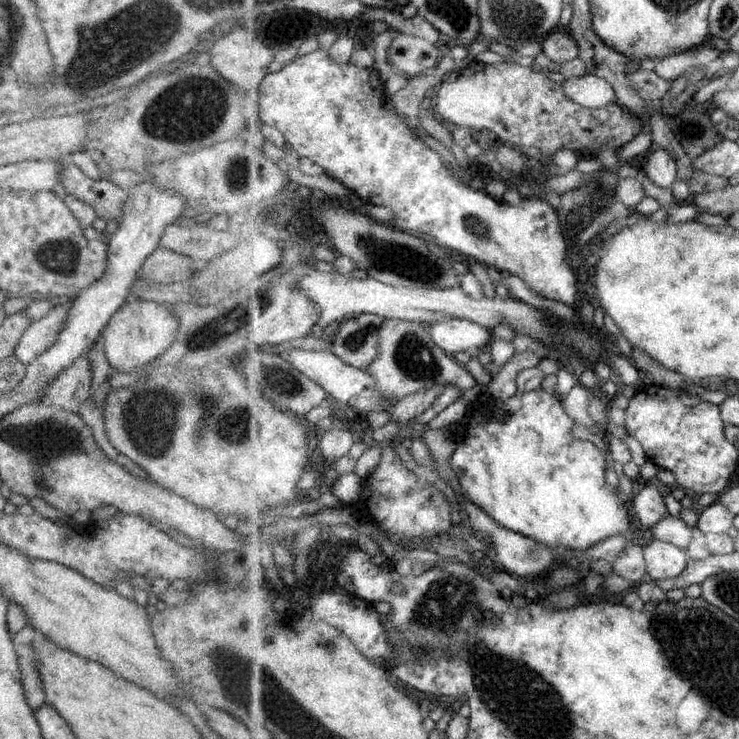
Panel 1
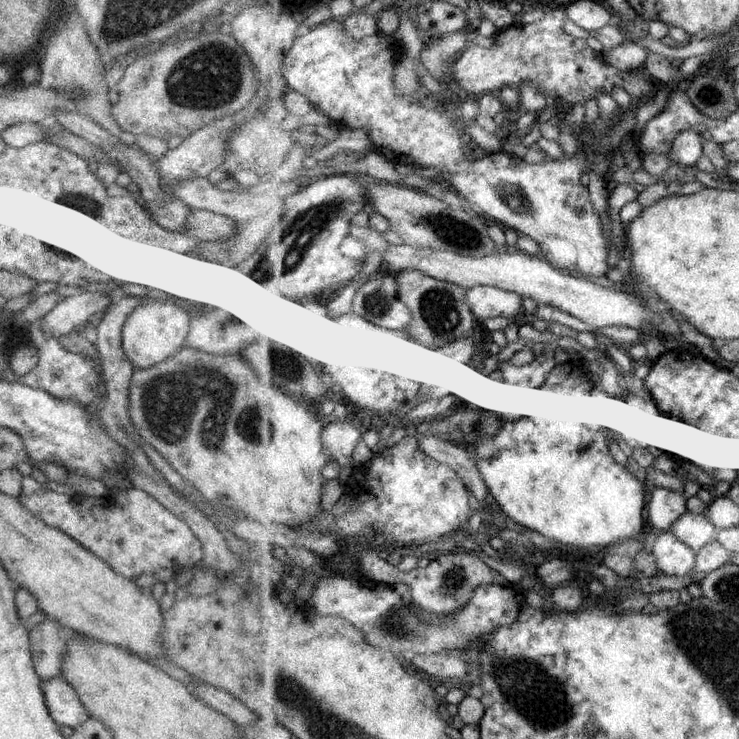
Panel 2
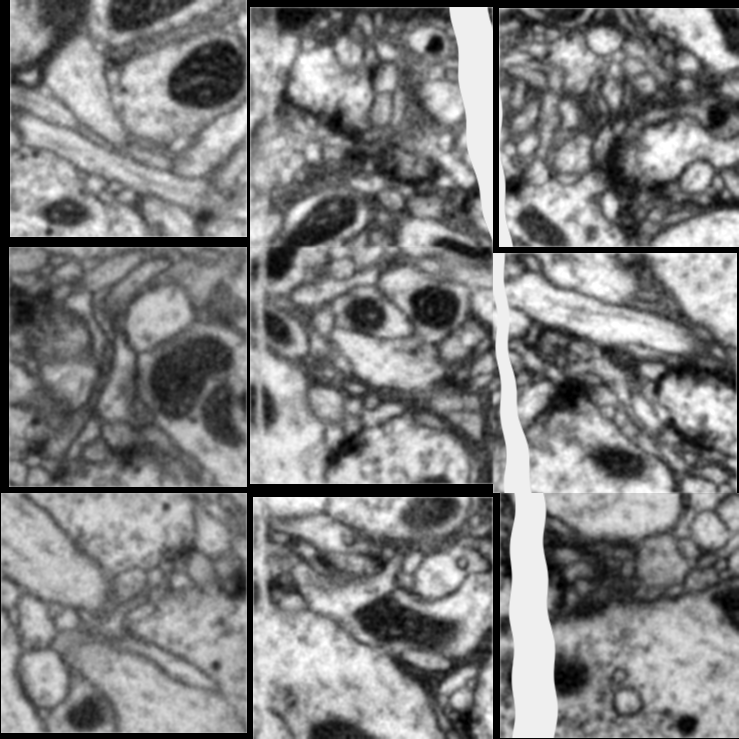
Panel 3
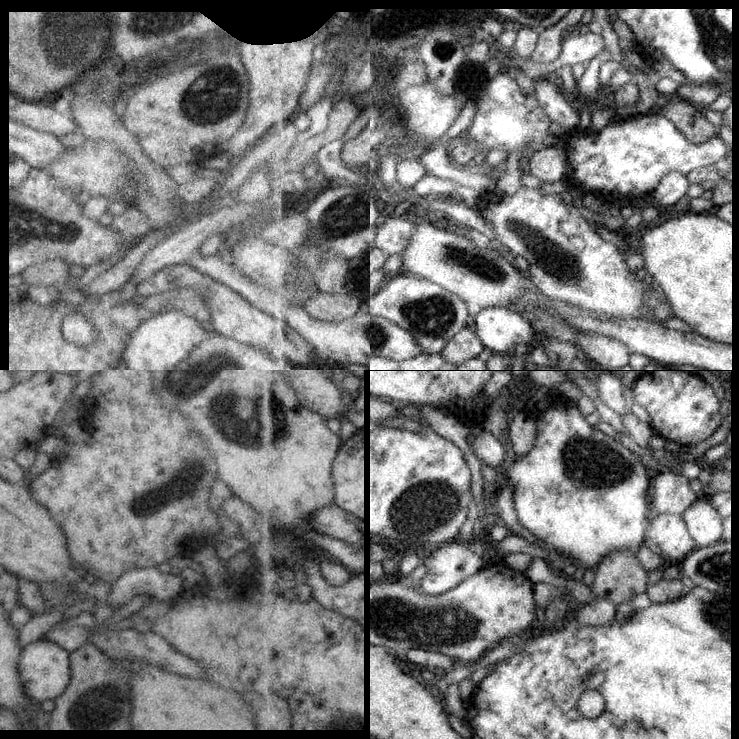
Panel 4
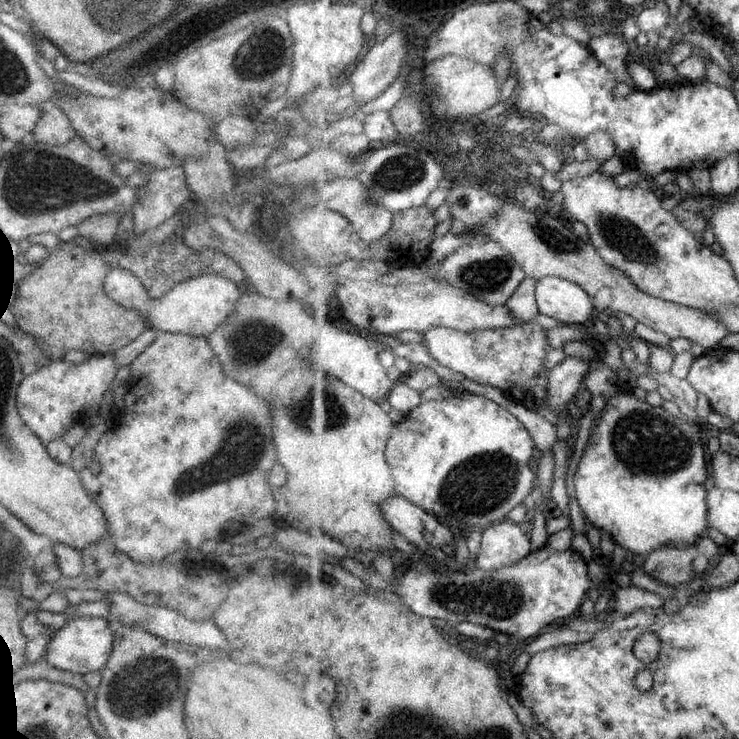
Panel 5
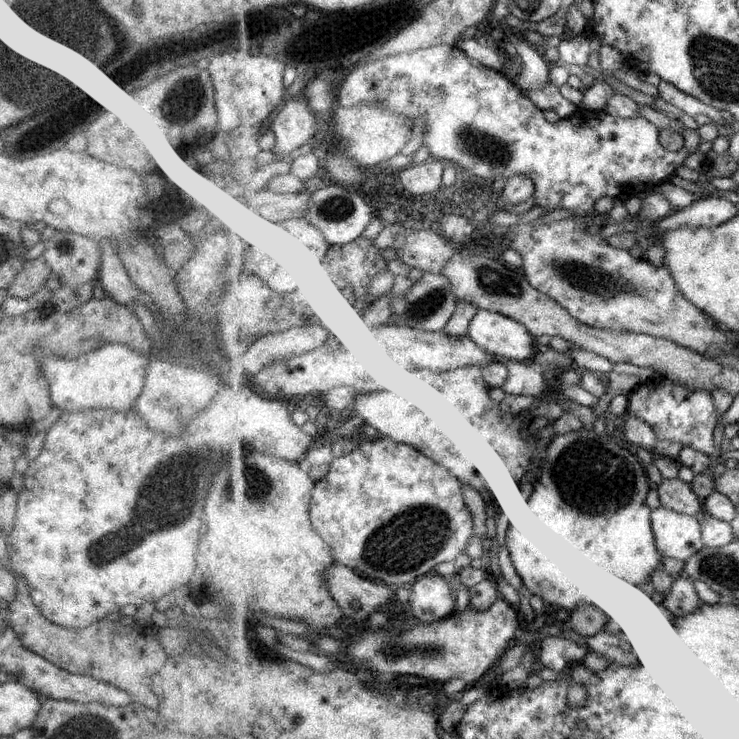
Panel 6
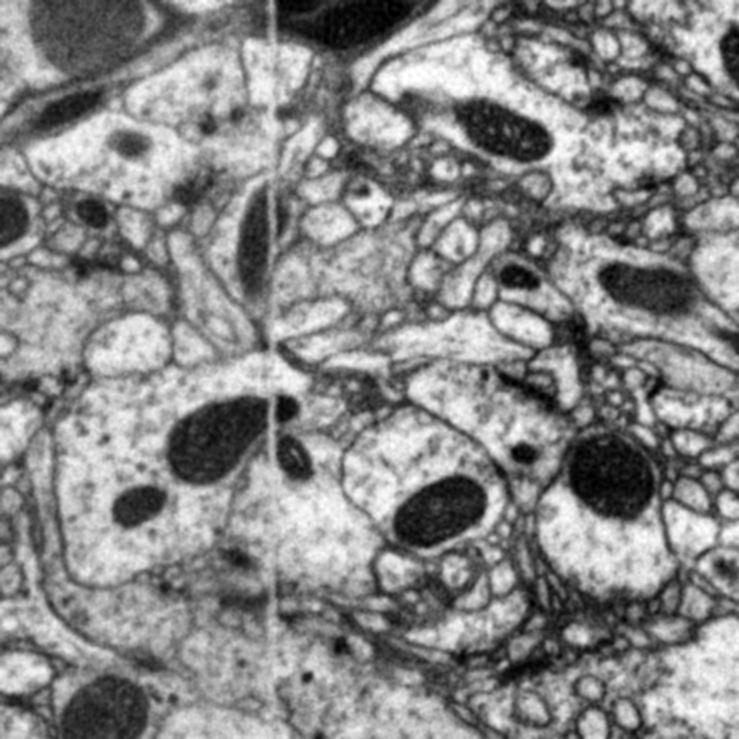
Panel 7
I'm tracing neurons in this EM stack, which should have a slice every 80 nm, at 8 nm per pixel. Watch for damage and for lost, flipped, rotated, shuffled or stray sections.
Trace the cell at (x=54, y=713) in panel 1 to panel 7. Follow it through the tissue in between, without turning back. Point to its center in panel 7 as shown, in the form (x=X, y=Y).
(x=16, y=673)

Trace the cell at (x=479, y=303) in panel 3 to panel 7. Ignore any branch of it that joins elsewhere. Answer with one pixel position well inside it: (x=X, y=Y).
(x=528, y=327)

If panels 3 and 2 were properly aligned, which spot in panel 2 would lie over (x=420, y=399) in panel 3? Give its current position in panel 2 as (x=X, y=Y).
(x=418, y=424)

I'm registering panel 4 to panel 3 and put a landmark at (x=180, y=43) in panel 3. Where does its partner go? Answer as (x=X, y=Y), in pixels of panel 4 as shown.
(x=183, y=64)

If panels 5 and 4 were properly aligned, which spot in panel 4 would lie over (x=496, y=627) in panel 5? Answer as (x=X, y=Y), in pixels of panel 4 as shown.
(x=444, y=653)

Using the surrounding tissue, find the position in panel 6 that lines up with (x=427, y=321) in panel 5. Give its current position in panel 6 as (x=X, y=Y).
(x=344, y=378)

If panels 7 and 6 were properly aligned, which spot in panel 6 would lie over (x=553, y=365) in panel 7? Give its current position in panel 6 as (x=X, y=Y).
(x=537, y=372)

